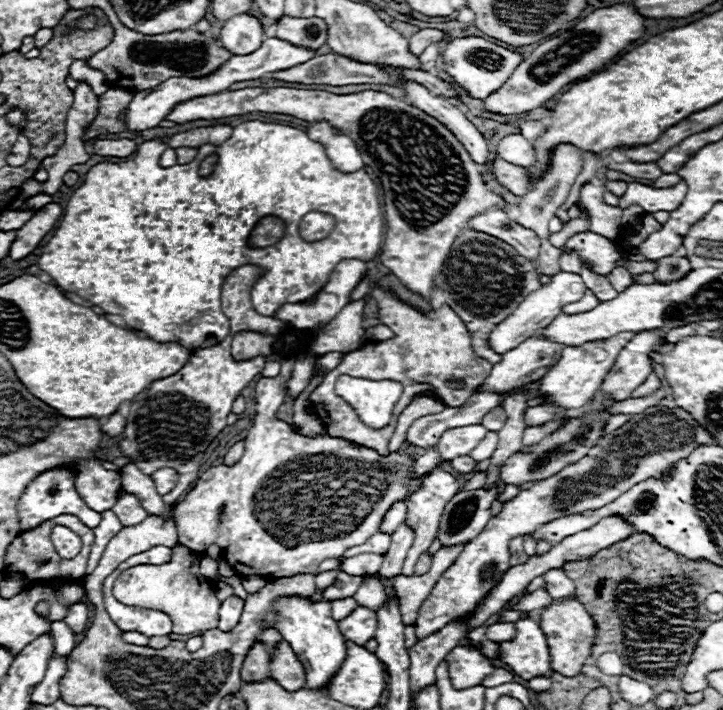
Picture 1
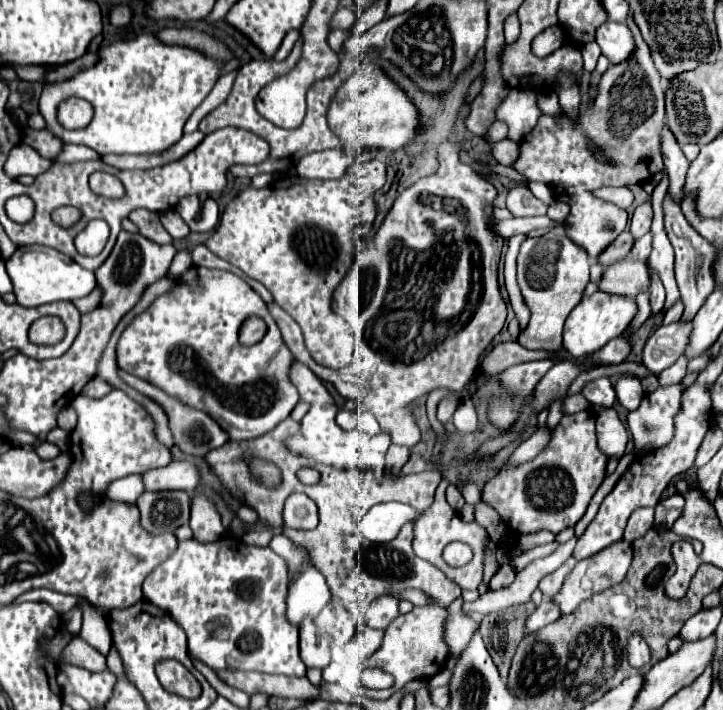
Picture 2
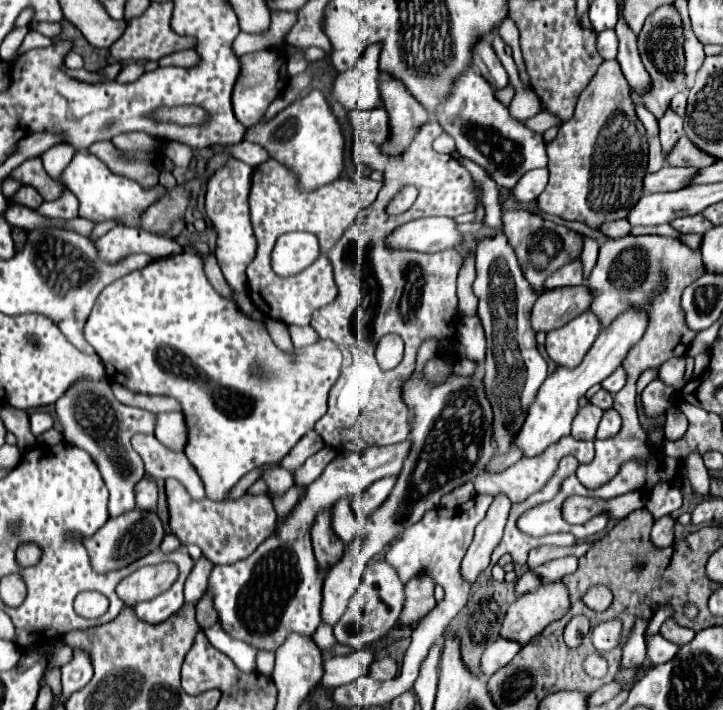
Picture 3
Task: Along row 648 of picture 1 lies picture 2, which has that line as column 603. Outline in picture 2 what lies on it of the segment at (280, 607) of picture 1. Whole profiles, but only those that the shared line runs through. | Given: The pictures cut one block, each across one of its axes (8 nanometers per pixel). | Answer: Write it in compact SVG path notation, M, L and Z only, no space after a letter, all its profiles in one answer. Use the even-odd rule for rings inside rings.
M594 292L588 298L582 298L582 302L570 312L566 324L564 324L564 350L574 356L576 360L598 352L606 342L616 338L634 318L636 314L636 302L626 296L614 296L604 292Z

